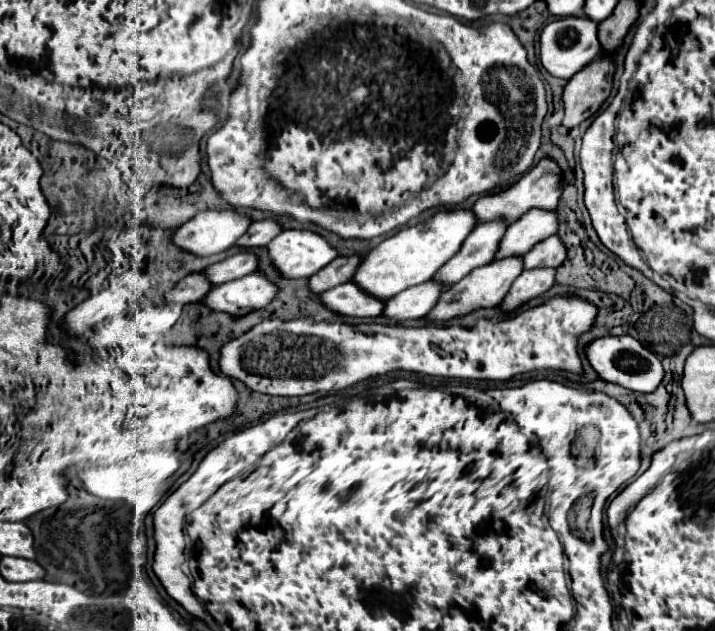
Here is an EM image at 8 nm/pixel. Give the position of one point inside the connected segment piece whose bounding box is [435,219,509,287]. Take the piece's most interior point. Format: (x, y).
(480, 248)

